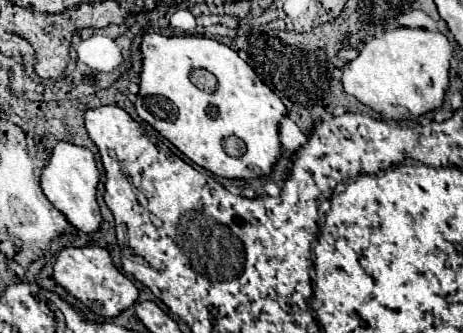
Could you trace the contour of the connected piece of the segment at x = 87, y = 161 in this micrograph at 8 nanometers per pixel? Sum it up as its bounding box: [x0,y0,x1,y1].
[41,142,101,234]

